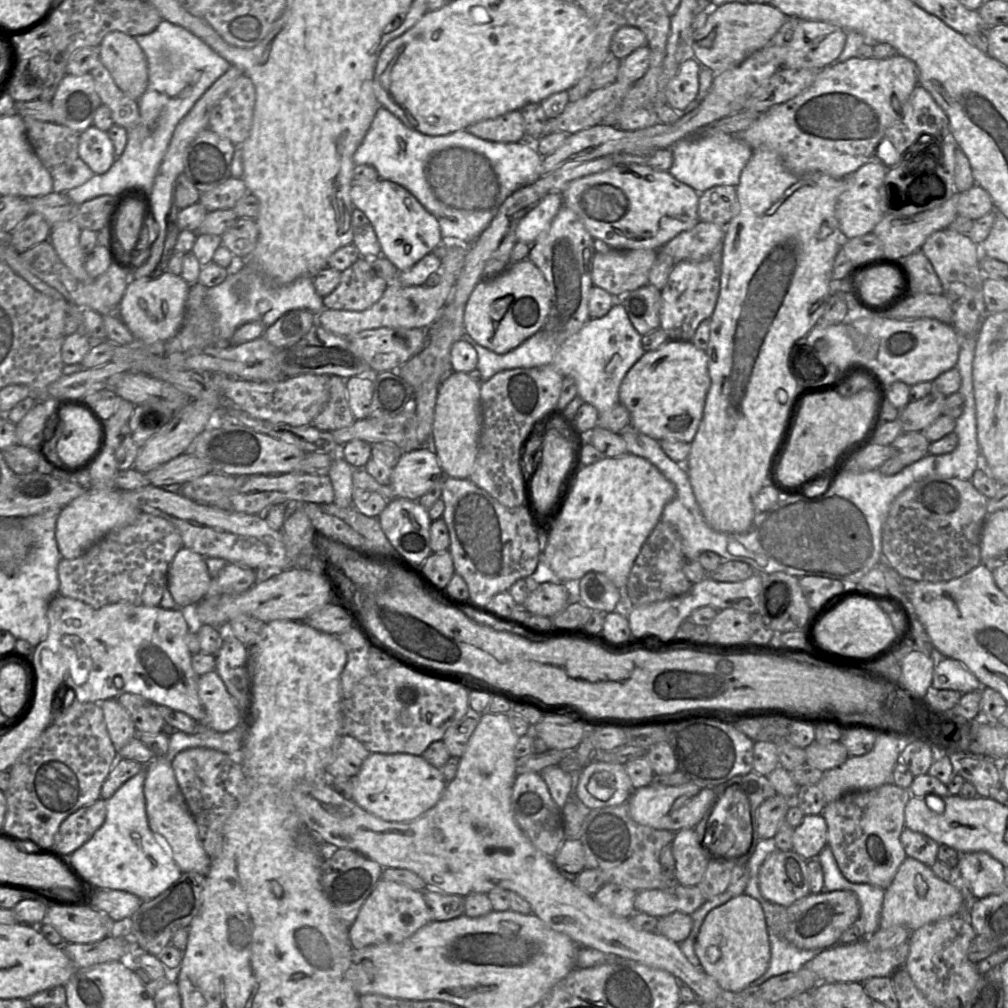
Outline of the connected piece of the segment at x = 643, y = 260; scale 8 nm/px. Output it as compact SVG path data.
M617 250L595 252L592 284L612 296L624 295L649 284L649 272L657 250Z

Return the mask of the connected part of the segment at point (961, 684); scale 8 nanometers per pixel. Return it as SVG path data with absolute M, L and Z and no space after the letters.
M946 657L934 667L931 687L968 693L983 686L960 661Z

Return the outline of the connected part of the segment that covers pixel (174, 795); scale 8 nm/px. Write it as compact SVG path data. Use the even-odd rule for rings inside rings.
M158 757L144 766L147 769L144 795L150 829L167 840L171 846L173 858L182 873L198 872L205 875L212 859L200 842L197 825L177 783L172 762L166 760L165 757Z

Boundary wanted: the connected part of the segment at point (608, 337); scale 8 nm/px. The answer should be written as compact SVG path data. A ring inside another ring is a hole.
M614 305L599 319L589 319L585 325L568 338L539 330L520 346L505 354L496 354L476 343L466 332L461 340L469 343L477 353L477 369L482 382L498 372L517 368L537 368L552 365L557 373L574 380L577 396L592 405L598 417L619 403L619 387L630 368L646 353L642 336L631 324L623 305Z

